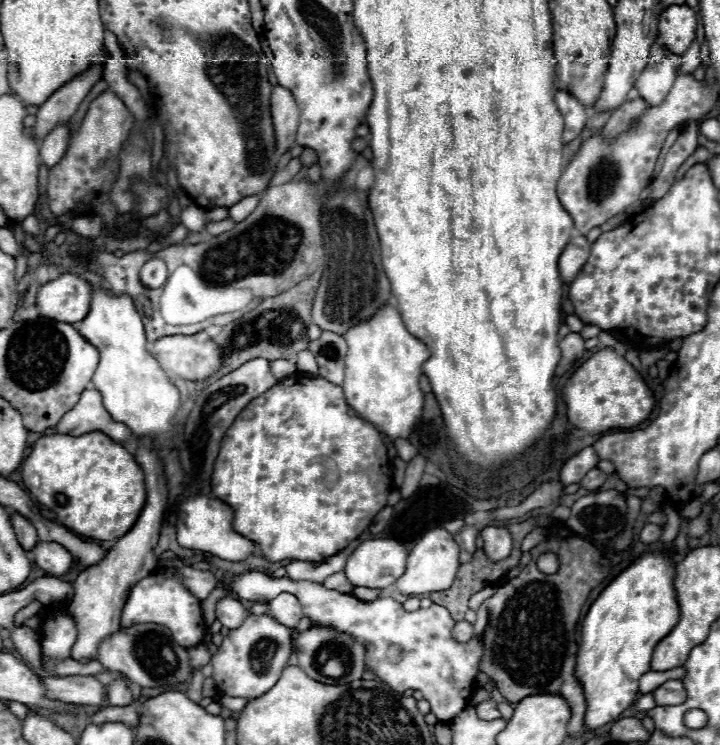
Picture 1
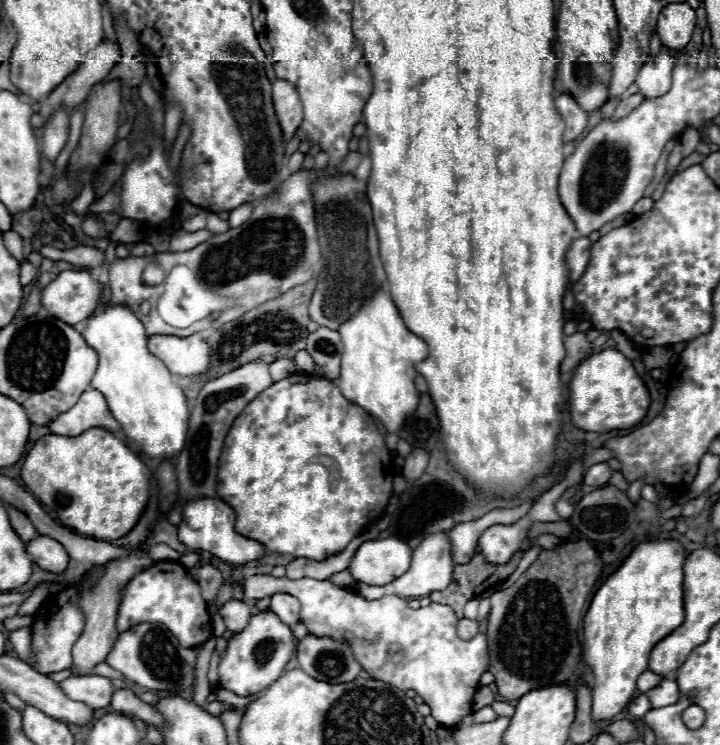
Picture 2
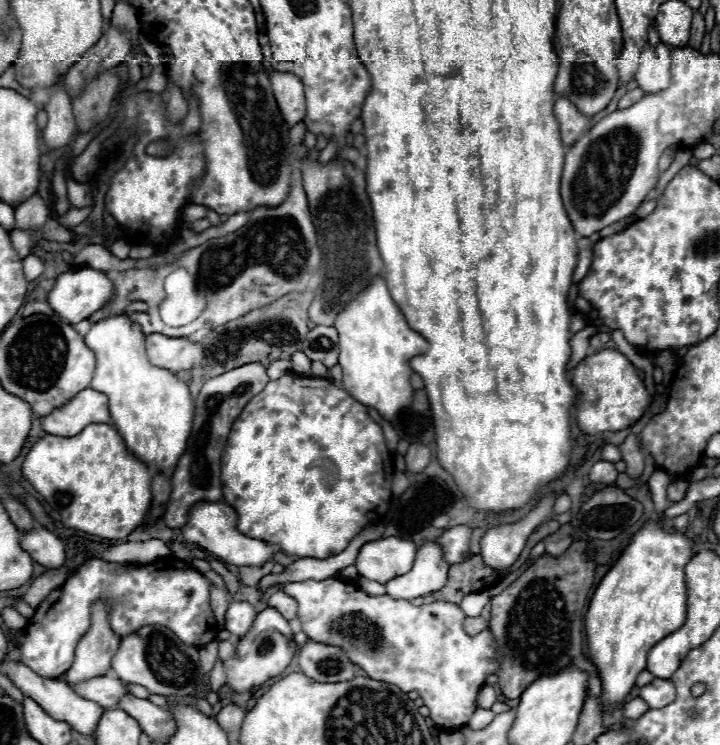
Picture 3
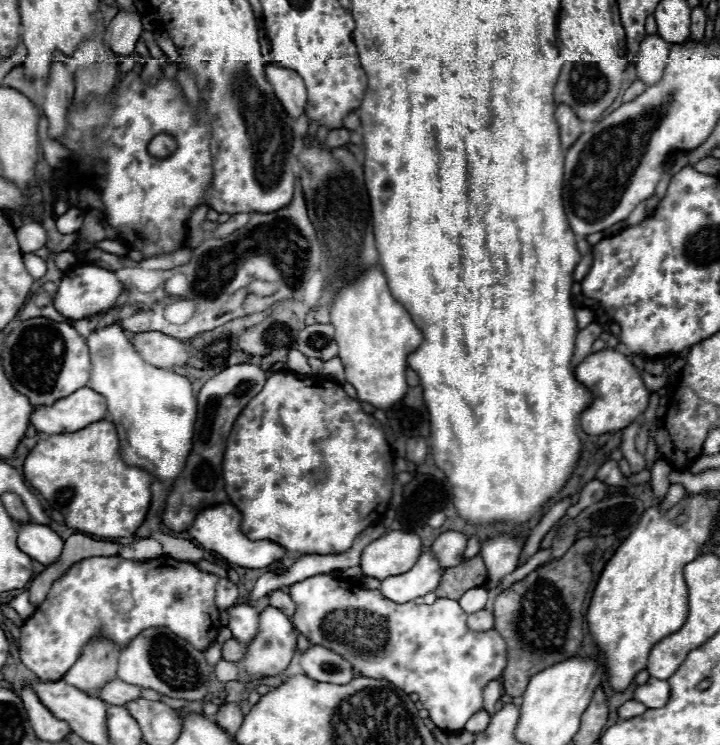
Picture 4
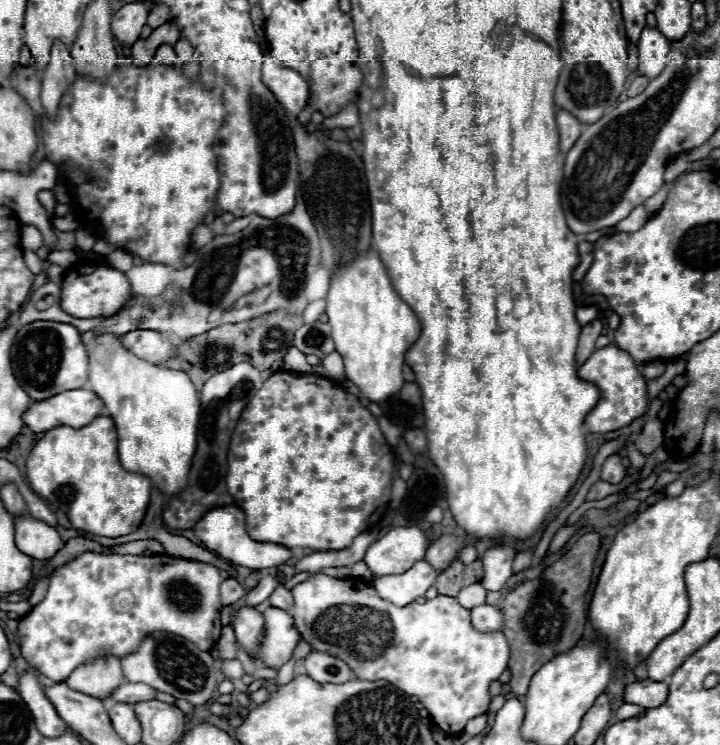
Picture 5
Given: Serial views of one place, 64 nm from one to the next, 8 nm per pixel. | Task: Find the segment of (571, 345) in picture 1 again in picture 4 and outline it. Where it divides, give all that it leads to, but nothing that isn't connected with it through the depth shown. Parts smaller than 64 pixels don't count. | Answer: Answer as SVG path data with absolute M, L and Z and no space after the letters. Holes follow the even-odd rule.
M592 322L590 326L586 326L584 330L578 332L576 336L576 348L574 348L574 356L572 356L572 366L578 366L586 356L590 356L590 348L592 342L602 334L602 326Z

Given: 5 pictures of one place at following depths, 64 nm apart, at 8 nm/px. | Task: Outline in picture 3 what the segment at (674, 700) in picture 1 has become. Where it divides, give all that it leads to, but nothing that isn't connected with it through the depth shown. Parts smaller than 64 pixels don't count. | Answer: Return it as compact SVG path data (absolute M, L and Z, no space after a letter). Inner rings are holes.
M656 678L650 686L640 688L640 698L644 698L650 708L664 708L676 698L676 688L672 680Z

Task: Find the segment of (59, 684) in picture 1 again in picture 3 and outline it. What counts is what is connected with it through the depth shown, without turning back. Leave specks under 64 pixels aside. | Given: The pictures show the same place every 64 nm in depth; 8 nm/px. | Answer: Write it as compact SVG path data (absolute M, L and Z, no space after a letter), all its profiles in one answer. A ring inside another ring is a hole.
M98 676L92 680L84 680L80 684L70 684L70 688L78 696L96 702L102 708L112 708L118 702L118 698L128 694L128 688L122 686L118 678L112 676Z

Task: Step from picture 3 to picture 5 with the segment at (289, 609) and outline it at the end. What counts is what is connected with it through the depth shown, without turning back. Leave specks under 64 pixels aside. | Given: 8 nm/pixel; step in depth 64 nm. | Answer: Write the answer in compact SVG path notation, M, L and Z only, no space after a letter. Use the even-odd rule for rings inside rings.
M278 586L278 588L272 592L272 596L270 596L270 604L272 604L274 608L288 610L288 608L294 604L290 590L286 590L284 586Z

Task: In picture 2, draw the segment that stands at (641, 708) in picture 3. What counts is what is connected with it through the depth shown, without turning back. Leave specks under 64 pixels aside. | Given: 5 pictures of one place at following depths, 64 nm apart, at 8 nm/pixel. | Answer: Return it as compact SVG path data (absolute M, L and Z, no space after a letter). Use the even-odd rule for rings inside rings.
M640 694L638 698L634 698L634 700L630 702L628 710L630 710L630 714L632 714L632 716L640 718L640 716L644 716L648 710L652 710L652 704L650 704L650 700L648 700L648 696L646 696L646 694Z

